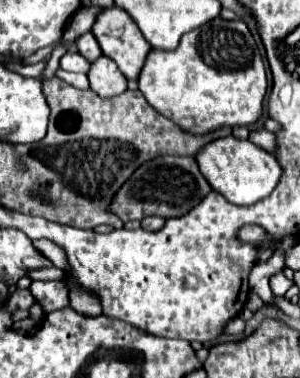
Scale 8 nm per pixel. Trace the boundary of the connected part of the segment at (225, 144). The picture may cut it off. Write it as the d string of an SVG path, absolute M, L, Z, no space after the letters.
M233 135L211 141L209 145L205 145L205 149L201 149L201 153L195 155L195 159L201 173L205 173L209 185L235 205L253 205L261 201L275 189L281 177L281 169L273 153L253 145L247 139L237 139Z

